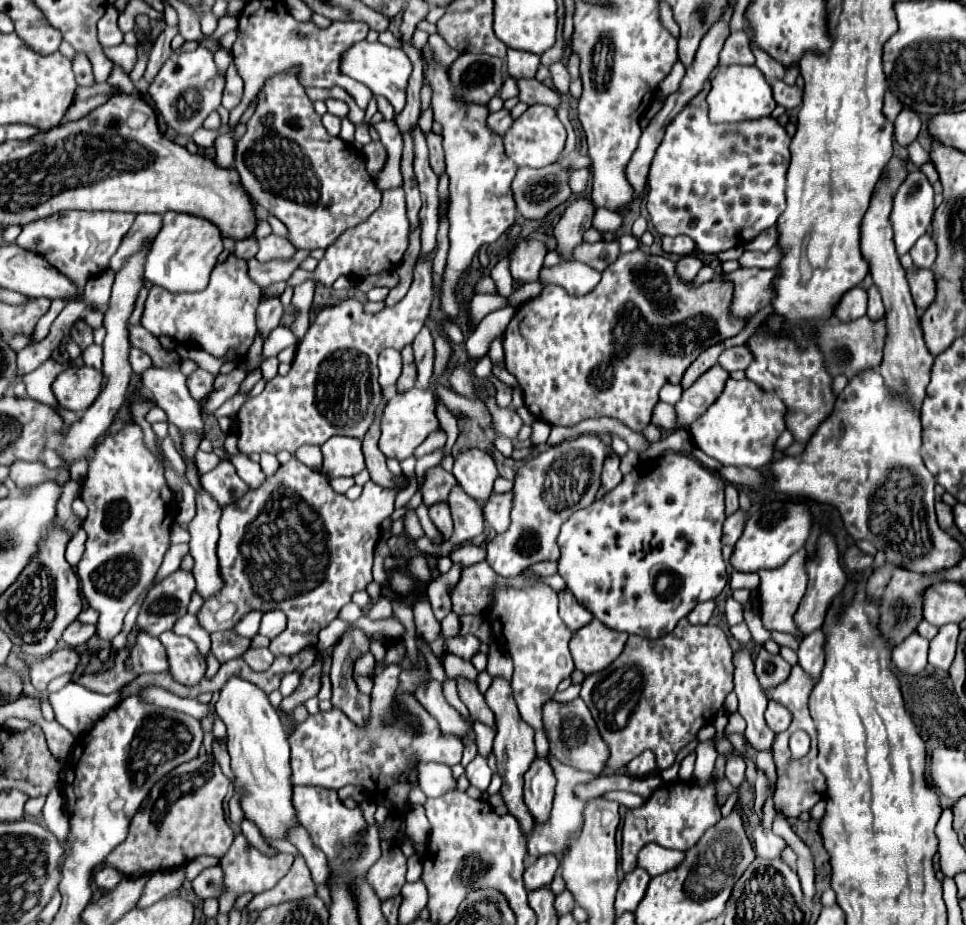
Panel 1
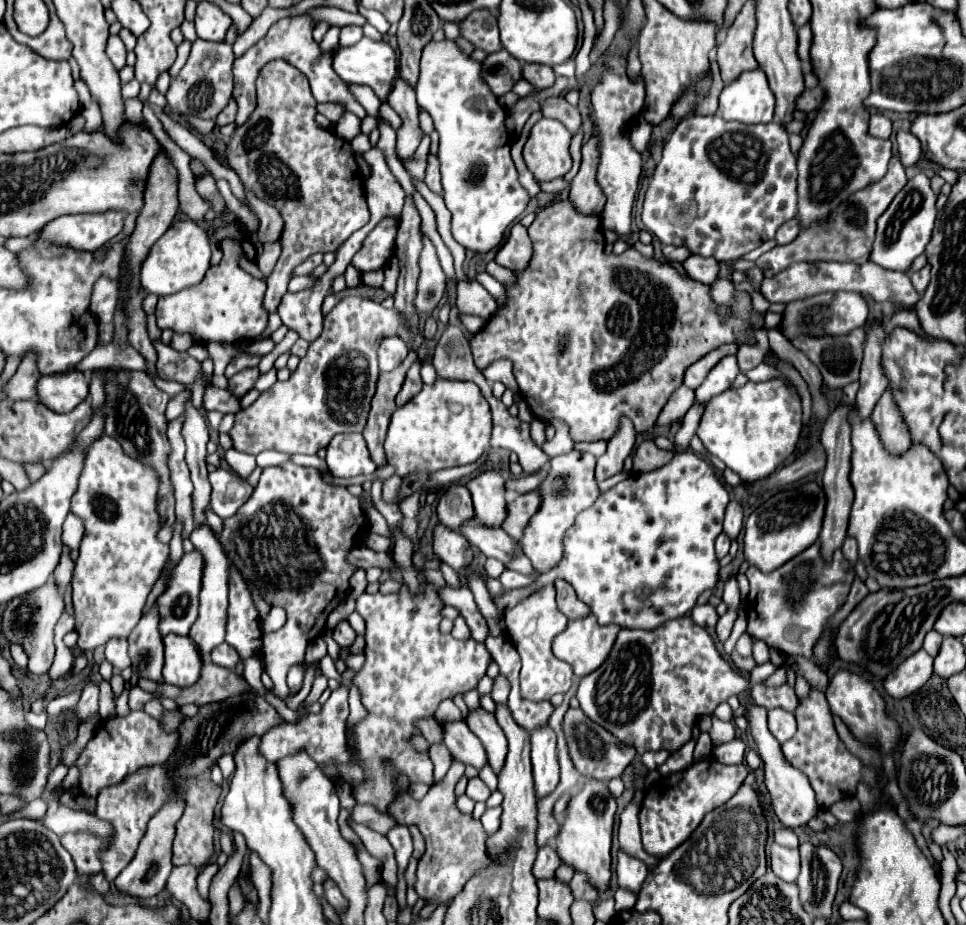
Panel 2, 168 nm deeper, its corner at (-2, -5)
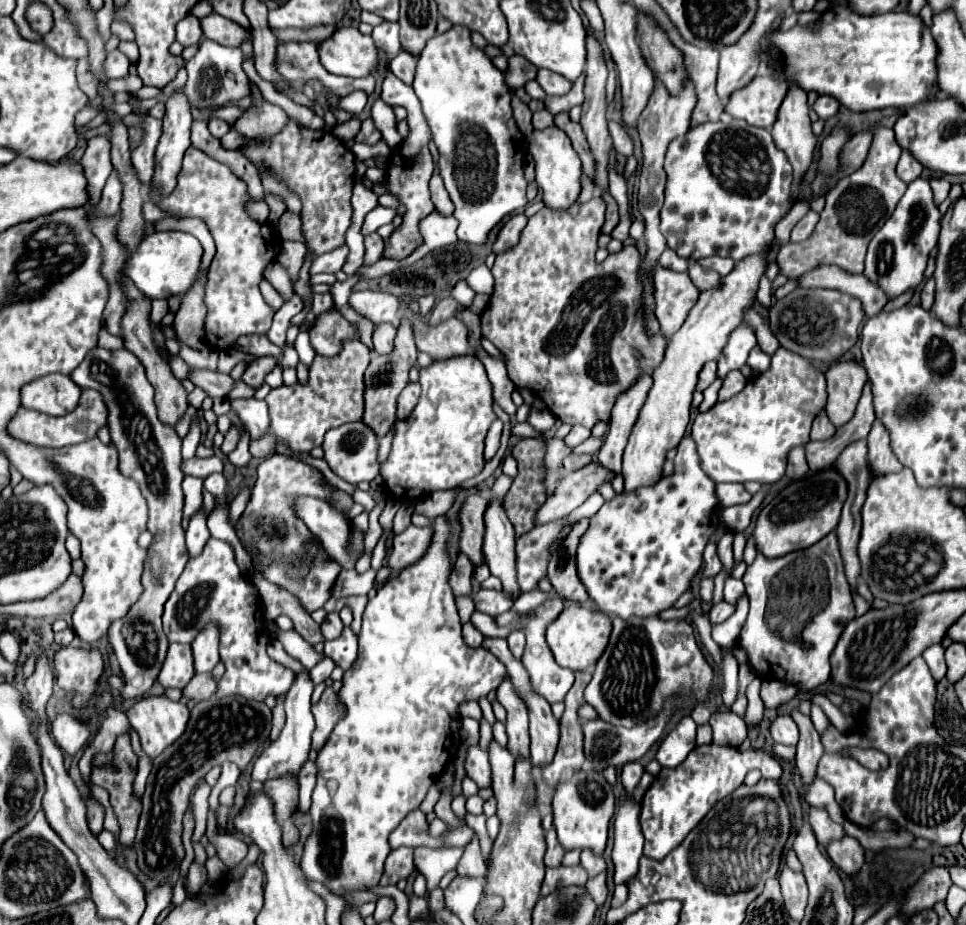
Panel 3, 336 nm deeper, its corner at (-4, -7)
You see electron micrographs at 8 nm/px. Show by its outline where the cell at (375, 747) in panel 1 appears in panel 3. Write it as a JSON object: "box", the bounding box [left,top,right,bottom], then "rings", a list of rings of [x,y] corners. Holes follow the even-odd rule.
{"box":[312,686,344,752],"rings":[[[328,686],[324,690],[322,698],[316,704],[312,704],[312,714],[314,714],[314,720],[316,720],[316,730],[312,734],[312,748],[316,752],[322,750],[326,740],[330,738],[334,726],[344,716],[344,706],[338,700],[340,700],[338,692],[332,686]]]}

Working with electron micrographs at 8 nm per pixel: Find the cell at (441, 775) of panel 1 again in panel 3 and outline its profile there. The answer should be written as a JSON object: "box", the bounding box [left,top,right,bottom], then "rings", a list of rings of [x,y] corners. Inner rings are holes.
{"box":[300,516,506,896],"rings":[[[438,516],[434,520],[434,538],[432,544],[426,552],[426,556],[422,560],[418,560],[416,564],[404,568],[398,576],[388,578],[378,590],[376,594],[370,596],[366,610],[362,614],[362,632],[360,632],[360,648],[358,648],[358,658],[352,664],[350,670],[344,672],[344,686],[340,690],[340,700],[346,704],[346,716],[344,720],[340,720],[334,728],[334,732],[330,734],[330,740],[326,742],[326,746],[318,752],[318,782],[312,794],[312,806],[310,806],[310,814],[312,814],[312,834],[308,836],[306,844],[304,844],[304,854],[300,860],[300,866],[304,870],[304,874],[314,880],[314,882],[322,882],[328,884],[328,888],[342,896],[344,890],[362,890],[364,886],[374,886],[378,884],[382,872],[384,872],[384,860],[390,854],[390,846],[388,846],[388,834],[400,824],[400,820],[412,812],[414,808],[420,806],[420,802],[424,800],[430,784],[434,782],[434,778],[438,778],[442,774],[442,770],[446,768],[446,762],[450,762],[456,756],[456,750],[460,746],[460,714],[458,714],[458,704],[464,700],[478,700],[480,696],[486,696],[492,688],[498,688],[498,684],[502,682],[504,674],[506,674],[506,666],[486,648],[472,648],[466,646],[466,642],[462,640],[462,626],[460,626],[460,618],[456,612],[456,604],[454,604],[454,594],[450,590],[448,584],[448,574],[450,574],[450,562],[448,562],[448,554],[446,554],[446,540],[448,540],[448,524],[444,516]]]}

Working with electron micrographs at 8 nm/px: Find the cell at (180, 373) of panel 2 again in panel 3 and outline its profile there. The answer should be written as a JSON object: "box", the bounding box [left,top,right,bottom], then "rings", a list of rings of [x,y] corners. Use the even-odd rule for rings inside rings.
{"box":[188,368,234,398],"rings":[[[196,368],[190,370],[188,380],[192,380],[194,386],[202,388],[210,398],[226,398],[226,394],[234,384],[234,380],[228,374],[220,374],[212,370],[196,370]]]}

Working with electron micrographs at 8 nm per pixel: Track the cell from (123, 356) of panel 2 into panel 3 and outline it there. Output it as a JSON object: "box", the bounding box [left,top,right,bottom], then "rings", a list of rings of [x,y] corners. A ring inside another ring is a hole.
{"box":[98,330,124,350],"rings":[[[106,330],[100,332],[100,340],[98,340],[98,346],[104,348],[104,350],[122,350],[124,348],[124,342],[112,334],[108,334]]]}

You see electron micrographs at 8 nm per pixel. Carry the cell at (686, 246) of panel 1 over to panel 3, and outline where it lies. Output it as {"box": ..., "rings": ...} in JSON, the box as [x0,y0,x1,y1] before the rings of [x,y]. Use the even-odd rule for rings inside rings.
{"box":[660,248,688,272],"rings":[[[666,248],[662,252],[660,264],[664,268],[668,268],[668,270],[674,270],[674,272],[686,272],[688,270],[688,260],[682,258],[682,256],[678,256],[678,254],[674,254],[674,250],[670,250],[670,248]]]}

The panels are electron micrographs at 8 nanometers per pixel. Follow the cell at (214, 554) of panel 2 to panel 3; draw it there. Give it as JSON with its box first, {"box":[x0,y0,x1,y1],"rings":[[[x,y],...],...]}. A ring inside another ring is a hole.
{"box":[192,622,220,674],"rings":[[[208,622],[192,642],[196,674],[212,672],[212,668],[220,660],[218,646],[220,646],[220,624],[218,622]]]}

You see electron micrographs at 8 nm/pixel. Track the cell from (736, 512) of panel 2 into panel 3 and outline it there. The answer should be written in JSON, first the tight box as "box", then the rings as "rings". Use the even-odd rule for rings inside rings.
{"box":[718,530,734,572],"rings":[[[726,530],[718,540],[718,556],[720,556],[720,560],[722,560],[722,564],[728,572],[732,570],[732,564],[734,564],[734,560],[732,560],[732,542],[734,542],[734,532],[732,530]]]}

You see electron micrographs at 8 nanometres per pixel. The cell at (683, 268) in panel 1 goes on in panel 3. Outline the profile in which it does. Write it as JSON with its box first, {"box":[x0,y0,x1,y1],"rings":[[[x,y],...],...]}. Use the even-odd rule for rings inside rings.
{"box":[698,256,734,276],"rings":[[[718,256],[702,258],[702,260],[698,260],[698,264],[704,266],[704,268],[710,268],[710,270],[716,270],[720,276],[730,274],[730,270],[734,268],[734,260],[732,258],[718,258]]]}

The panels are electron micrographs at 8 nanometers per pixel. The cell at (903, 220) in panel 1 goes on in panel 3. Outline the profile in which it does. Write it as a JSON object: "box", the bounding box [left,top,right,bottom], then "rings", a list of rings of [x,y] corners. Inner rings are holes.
{"box":[864,178,942,298],"rings":[[[918,178],[918,180],[910,182],[906,194],[900,198],[892,216],[870,240],[864,274],[872,282],[878,282],[892,298],[900,296],[908,288],[918,288],[924,280],[928,254],[938,244],[940,218],[942,218],[942,214],[940,214],[938,206],[934,204],[932,188],[930,188],[928,180]]]}

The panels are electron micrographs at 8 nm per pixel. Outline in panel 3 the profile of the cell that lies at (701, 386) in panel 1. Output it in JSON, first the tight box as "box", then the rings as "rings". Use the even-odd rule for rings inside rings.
{"box":[718,326,756,378],"rings":[[[738,326],[730,338],[726,348],[722,350],[720,358],[718,358],[718,378],[726,378],[728,372],[732,370],[742,370],[742,366],[746,364],[748,352],[756,346],[756,336],[748,326]]]}

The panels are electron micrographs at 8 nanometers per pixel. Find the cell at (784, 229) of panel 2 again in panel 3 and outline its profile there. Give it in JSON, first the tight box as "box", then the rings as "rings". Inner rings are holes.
{"box":[790,212,818,242],"rings":[[[808,212],[808,214],[792,228],[792,238],[790,238],[790,240],[792,240],[792,242],[802,242],[802,240],[806,240],[806,238],[812,234],[816,222],[818,222],[818,214],[816,214],[816,212]]]}

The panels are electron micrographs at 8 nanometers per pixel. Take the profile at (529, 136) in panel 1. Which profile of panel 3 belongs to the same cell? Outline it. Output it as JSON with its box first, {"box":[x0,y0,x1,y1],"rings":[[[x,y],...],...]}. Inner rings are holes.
{"box":[526,126,582,208],"rings":[[[556,126],[534,130],[526,140],[526,148],[536,164],[536,182],[544,192],[544,204],[550,208],[572,206],[580,194],[582,164],[580,164],[576,150],[572,148],[570,138],[566,138],[566,132],[558,130]]]}

